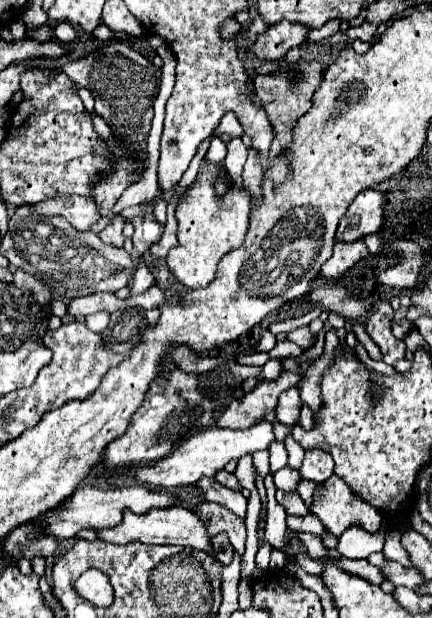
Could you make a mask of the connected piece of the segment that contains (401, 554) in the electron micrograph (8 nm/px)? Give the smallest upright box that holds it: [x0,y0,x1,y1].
[383,529,409,568]

